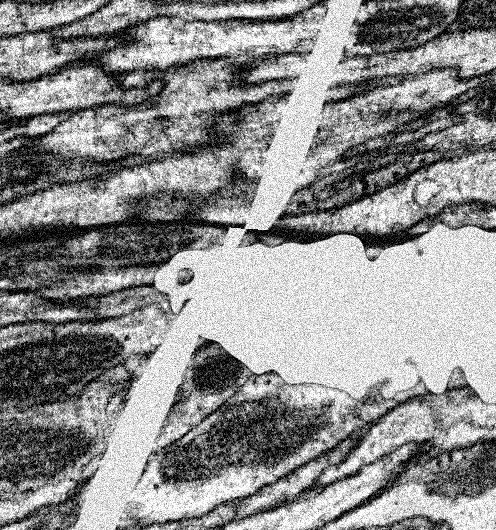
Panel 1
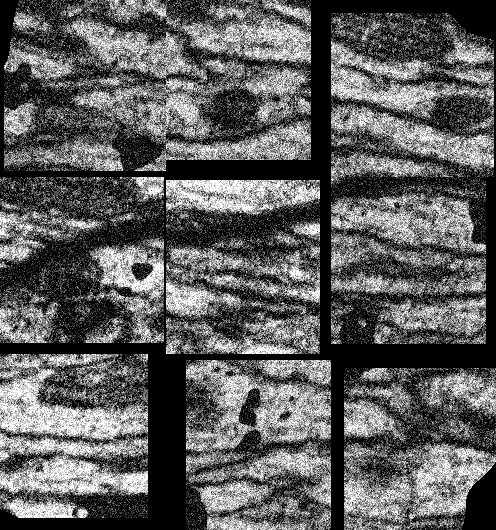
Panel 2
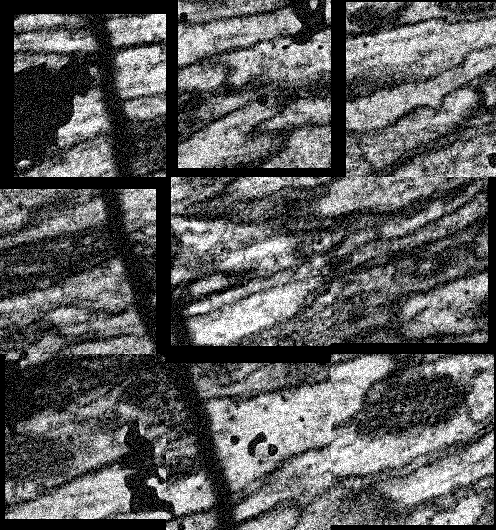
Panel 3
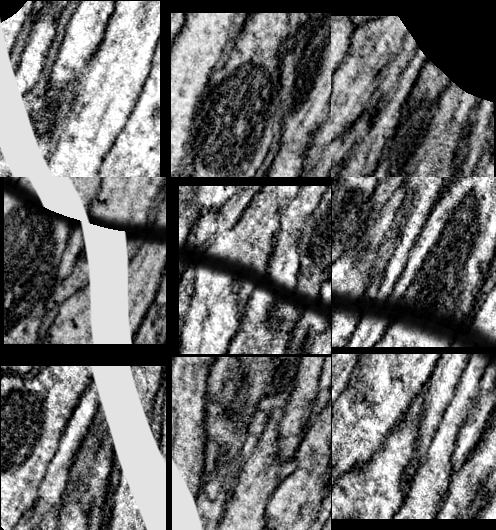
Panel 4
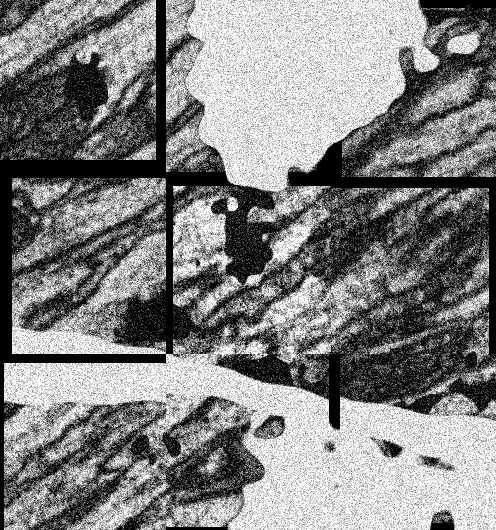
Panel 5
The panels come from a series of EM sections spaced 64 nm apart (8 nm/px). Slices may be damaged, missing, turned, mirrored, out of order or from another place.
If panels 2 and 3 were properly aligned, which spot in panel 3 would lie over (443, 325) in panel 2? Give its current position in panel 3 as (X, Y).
(462, 261)

